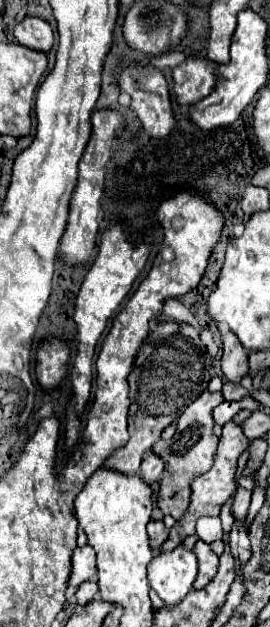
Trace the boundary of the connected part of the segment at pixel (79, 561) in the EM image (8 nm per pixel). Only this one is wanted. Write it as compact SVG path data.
M85 545L85 547L77 547L71 555L71 575L69 575L69 583L71 587L79 587L83 581L91 579L97 573L95 569L95 551Z

